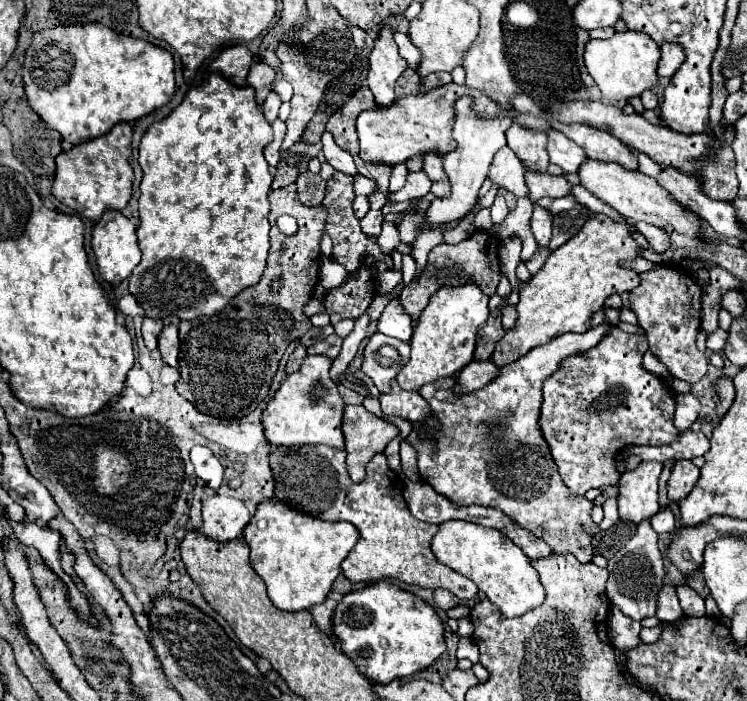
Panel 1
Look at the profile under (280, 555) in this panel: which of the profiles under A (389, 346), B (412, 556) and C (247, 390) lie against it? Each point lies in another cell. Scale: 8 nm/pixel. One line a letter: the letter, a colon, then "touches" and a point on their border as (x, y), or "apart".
A: apart
B: touches (325, 521)
C: apart

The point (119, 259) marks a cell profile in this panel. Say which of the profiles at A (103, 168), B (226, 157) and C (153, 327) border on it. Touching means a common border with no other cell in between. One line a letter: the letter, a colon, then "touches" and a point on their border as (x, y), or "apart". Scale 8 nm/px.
A: touches (106, 210)
B: touches (140, 250)
C: apart

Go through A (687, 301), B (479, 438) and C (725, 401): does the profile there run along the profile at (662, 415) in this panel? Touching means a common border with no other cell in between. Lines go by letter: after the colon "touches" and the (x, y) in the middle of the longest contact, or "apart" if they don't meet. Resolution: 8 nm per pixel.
A: touches (647, 341)
B: touches (540, 413)
C: apart

